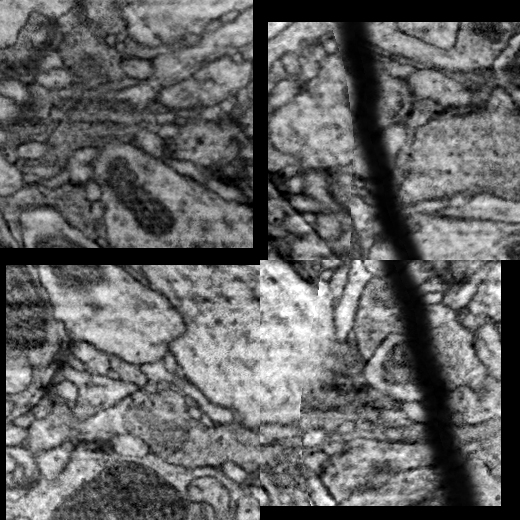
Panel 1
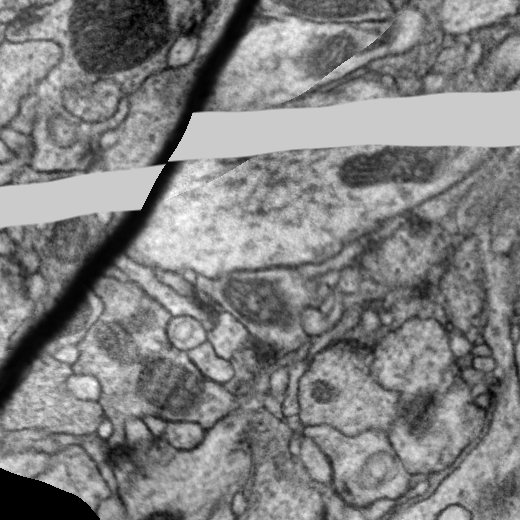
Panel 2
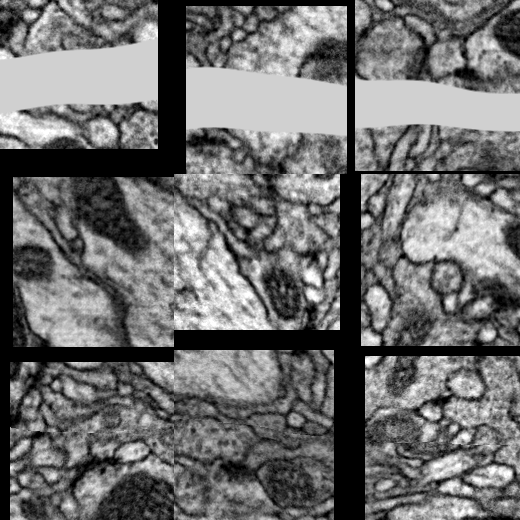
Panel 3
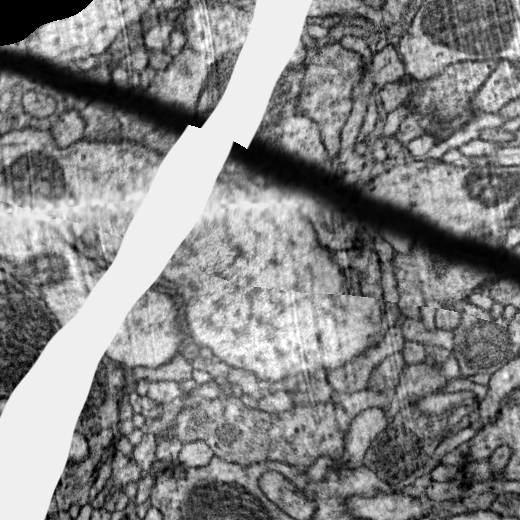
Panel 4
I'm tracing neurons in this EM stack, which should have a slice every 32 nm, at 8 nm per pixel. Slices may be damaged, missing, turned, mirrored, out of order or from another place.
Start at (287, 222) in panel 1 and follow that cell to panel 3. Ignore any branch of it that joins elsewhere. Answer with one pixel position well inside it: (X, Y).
(261, 206)

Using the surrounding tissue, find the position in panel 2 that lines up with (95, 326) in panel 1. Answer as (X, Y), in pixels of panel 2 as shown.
(262, 45)

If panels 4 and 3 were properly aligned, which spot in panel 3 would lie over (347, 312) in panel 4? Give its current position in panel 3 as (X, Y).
(245, 373)

